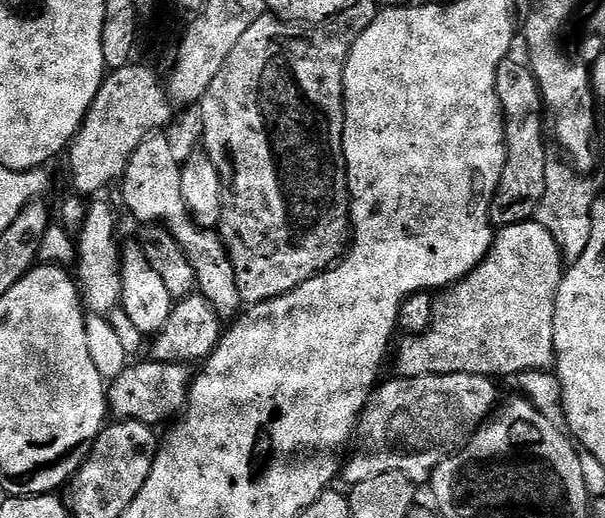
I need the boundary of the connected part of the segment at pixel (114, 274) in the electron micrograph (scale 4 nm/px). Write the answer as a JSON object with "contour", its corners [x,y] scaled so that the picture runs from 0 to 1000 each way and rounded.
{"contour":[[[160,392],[145,402],[134,432],[137,438],[134,454],[127,458],[129,502],[124,519],[132,583],[145,606],[174,612],[198,591],[203,571],[203,481],[197,477],[193,423],[180,394]]]}

